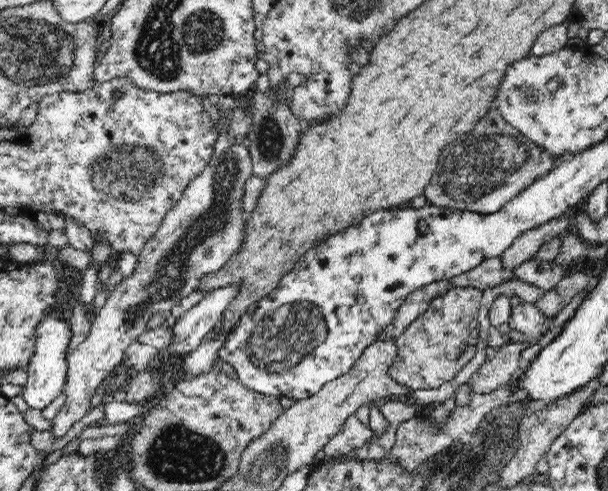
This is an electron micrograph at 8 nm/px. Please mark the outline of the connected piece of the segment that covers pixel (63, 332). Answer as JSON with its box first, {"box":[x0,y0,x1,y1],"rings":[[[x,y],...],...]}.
{"box":[22,311,71,411],"rings":[[[63,311],[63,318],[55,316],[51,312],[38,323],[36,329],[37,349],[35,349],[35,355],[25,370],[28,373],[28,379],[22,394],[25,403],[33,409],[43,411],[55,398],[63,394],[68,375],[66,350],[68,349],[69,337],[71,337],[67,316],[68,312],[65,311]]]}

